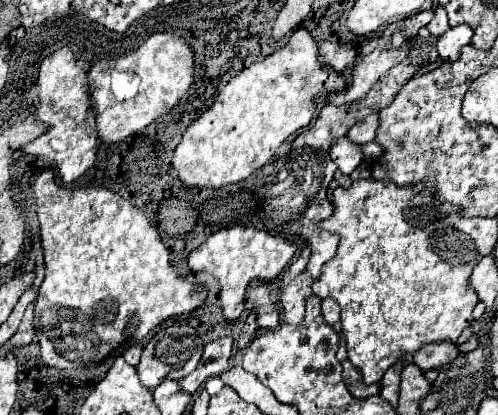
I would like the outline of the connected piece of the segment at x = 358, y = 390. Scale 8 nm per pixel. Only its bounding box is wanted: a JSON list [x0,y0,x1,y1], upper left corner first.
[342,361,380,399]

